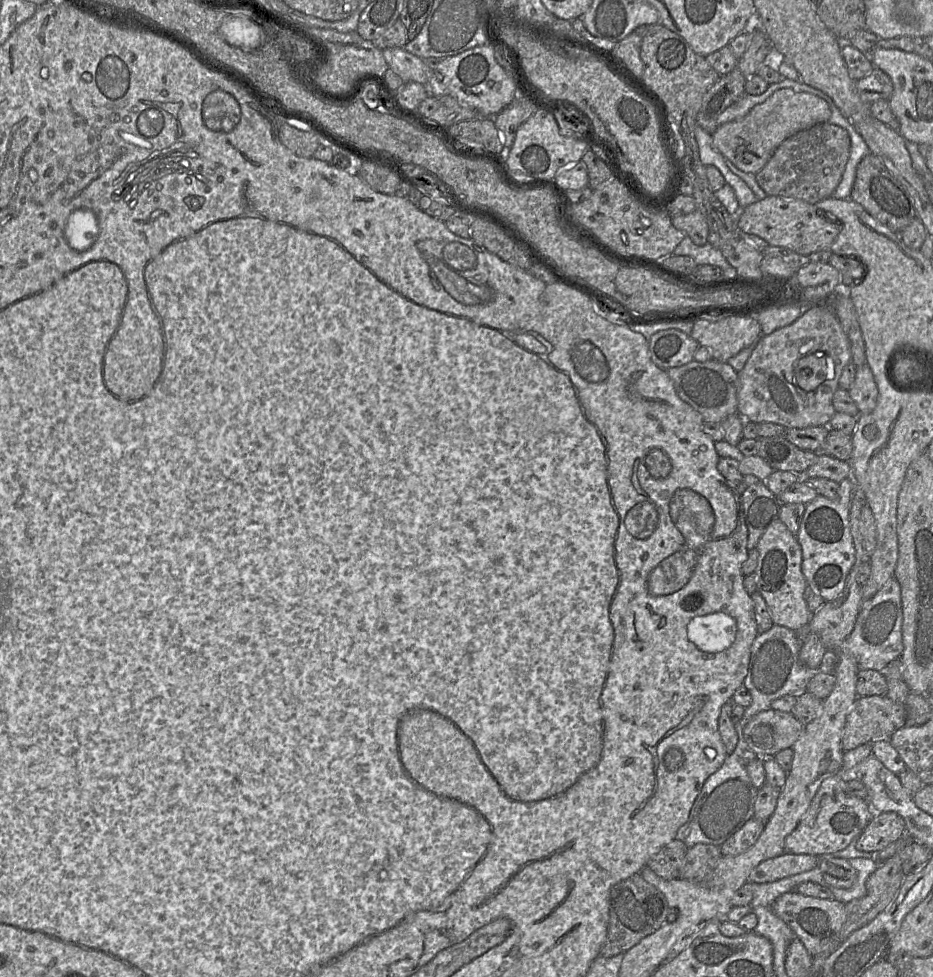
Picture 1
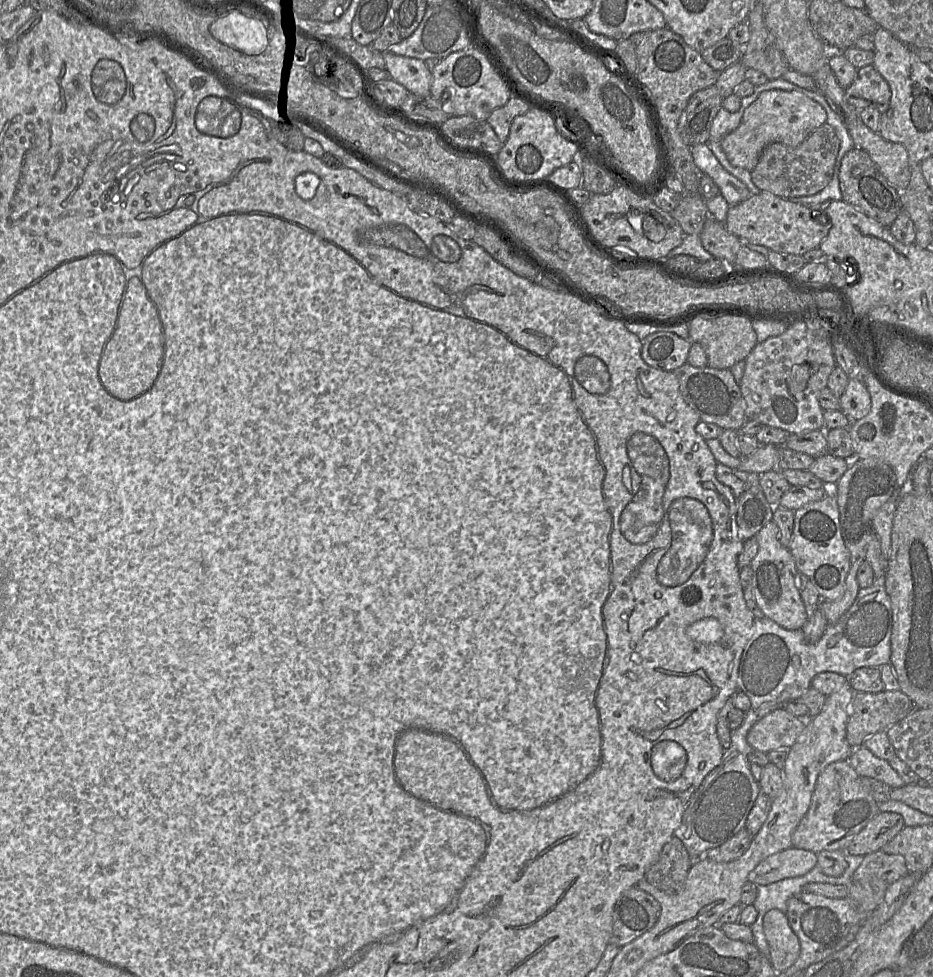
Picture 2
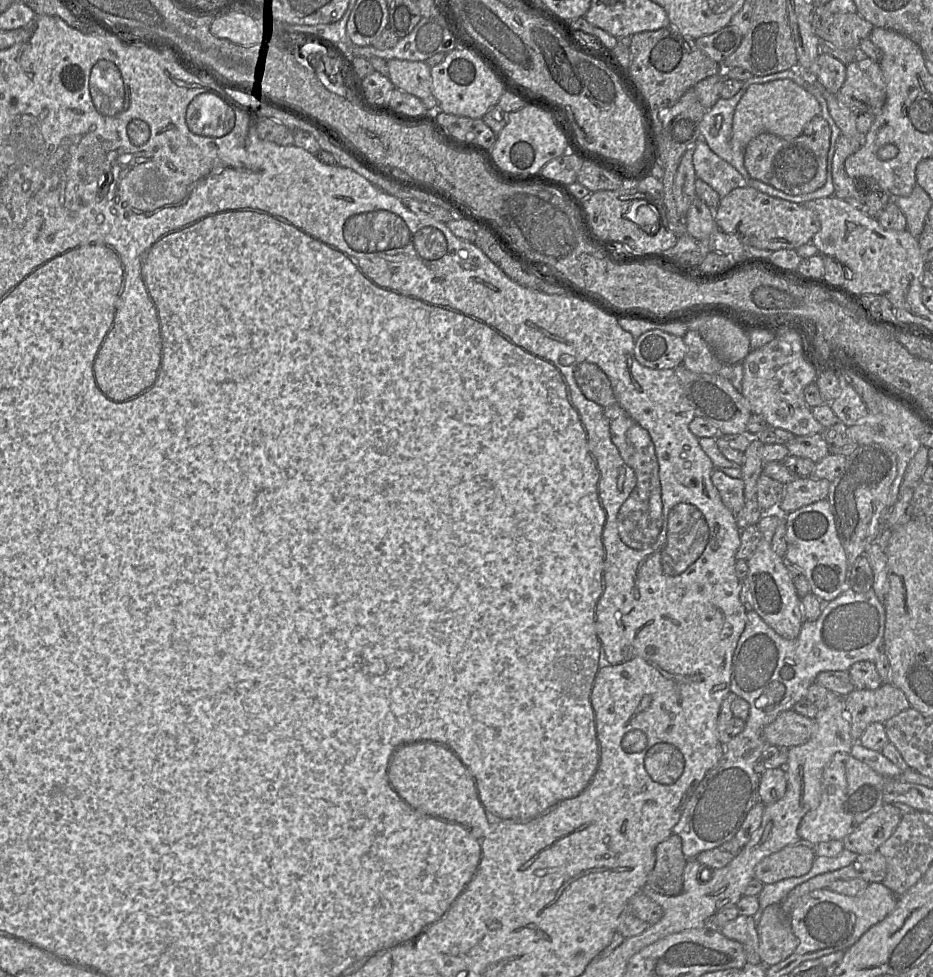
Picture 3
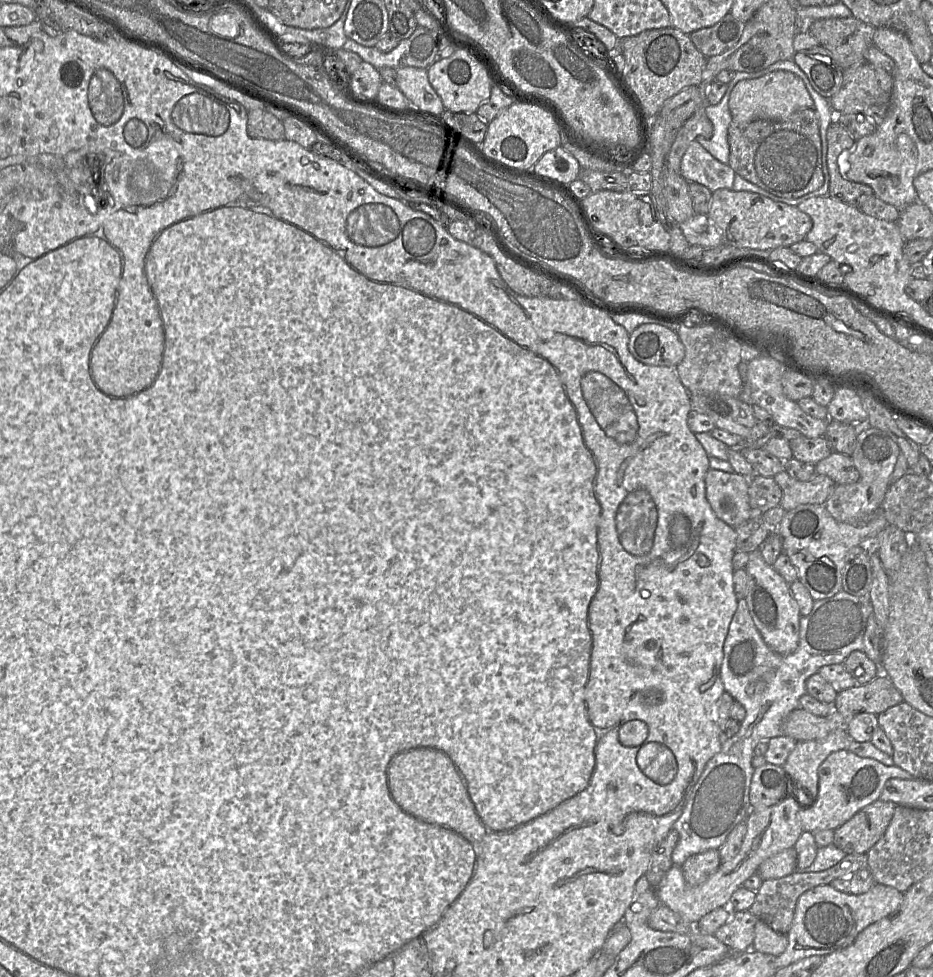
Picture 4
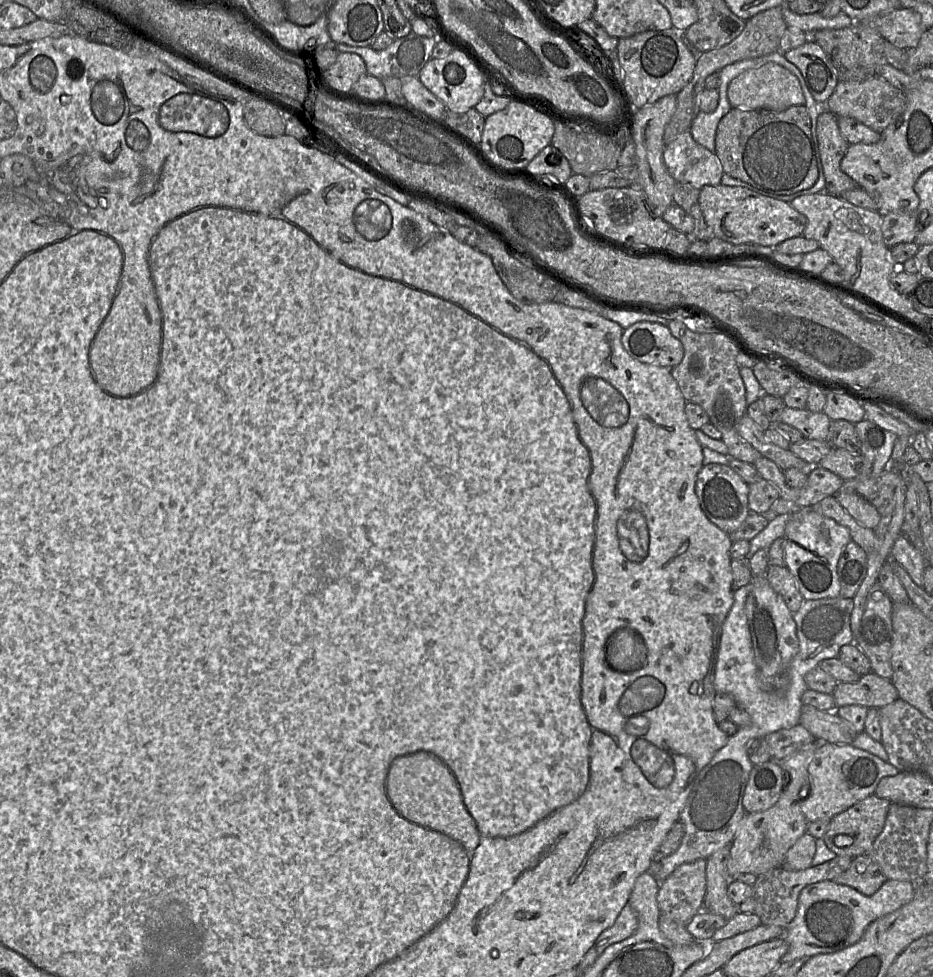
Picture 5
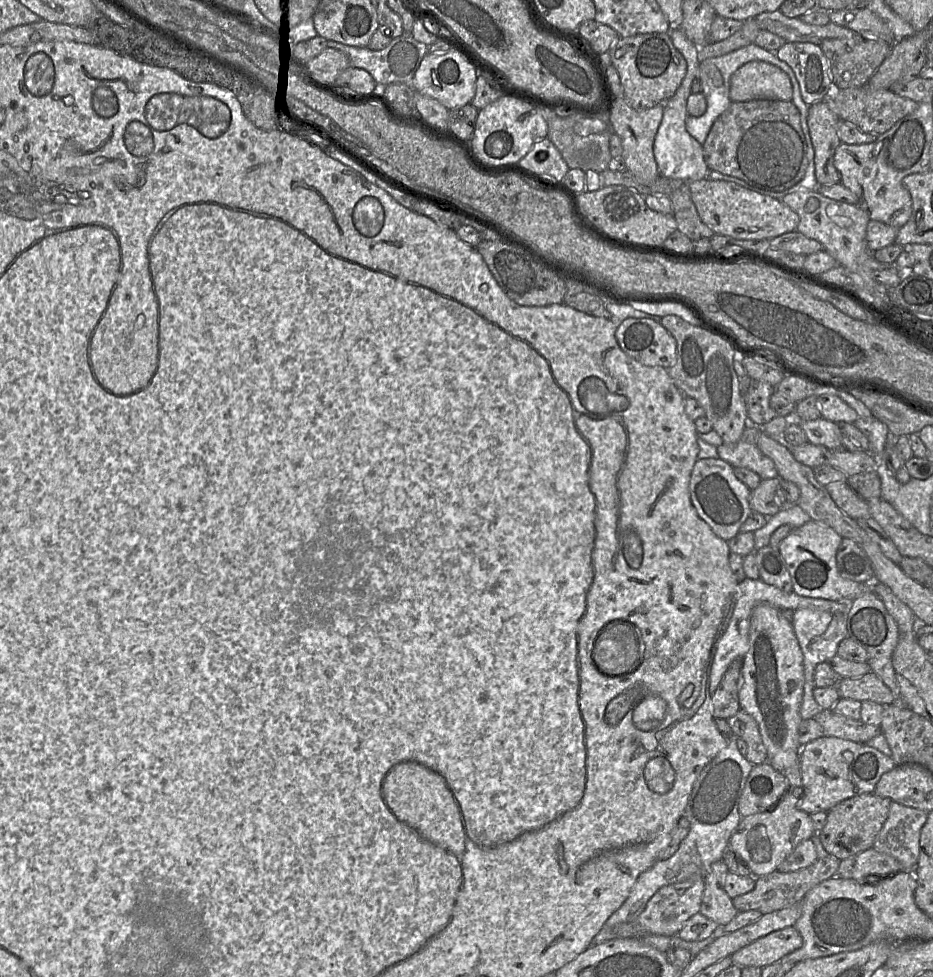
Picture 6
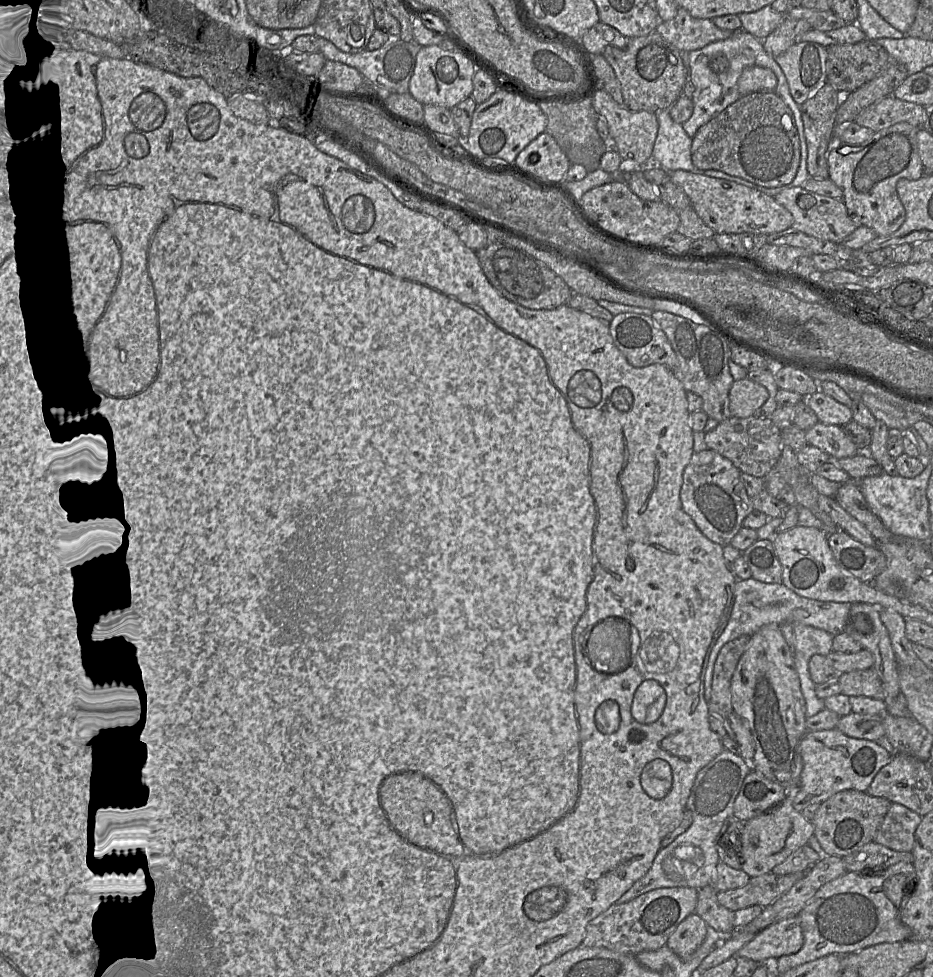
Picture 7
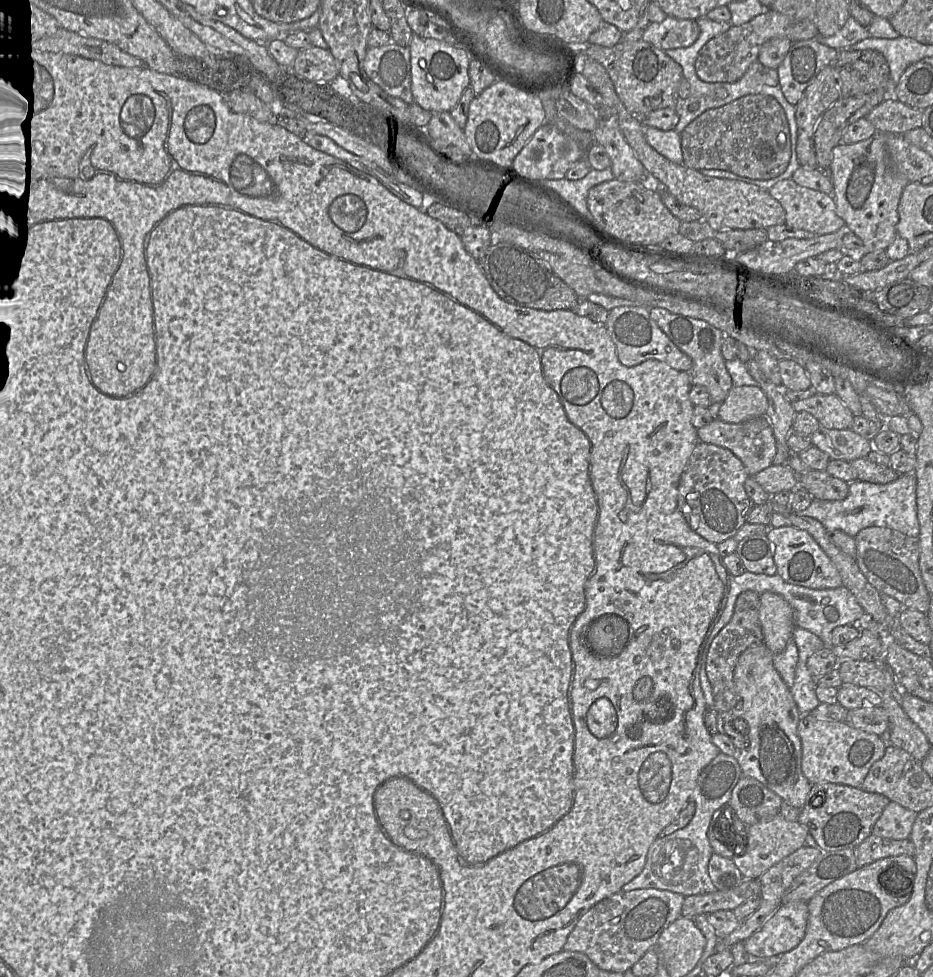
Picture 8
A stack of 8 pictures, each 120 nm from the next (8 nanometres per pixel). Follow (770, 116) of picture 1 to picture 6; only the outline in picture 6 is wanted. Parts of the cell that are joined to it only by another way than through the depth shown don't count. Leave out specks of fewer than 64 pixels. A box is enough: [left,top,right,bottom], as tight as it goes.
[730,61,793,102]

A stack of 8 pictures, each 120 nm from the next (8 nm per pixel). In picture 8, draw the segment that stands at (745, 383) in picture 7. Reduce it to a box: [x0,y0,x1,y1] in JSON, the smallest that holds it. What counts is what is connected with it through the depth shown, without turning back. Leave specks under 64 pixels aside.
[717,385,768,424]

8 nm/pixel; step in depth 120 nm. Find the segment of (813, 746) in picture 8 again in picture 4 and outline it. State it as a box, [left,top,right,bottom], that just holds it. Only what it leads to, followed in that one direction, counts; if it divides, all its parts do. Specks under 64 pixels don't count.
[798,750,914,832]

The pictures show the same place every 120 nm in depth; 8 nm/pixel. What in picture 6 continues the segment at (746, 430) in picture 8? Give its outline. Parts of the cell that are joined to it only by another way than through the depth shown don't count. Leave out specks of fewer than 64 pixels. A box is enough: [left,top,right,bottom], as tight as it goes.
[717,440,778,480]

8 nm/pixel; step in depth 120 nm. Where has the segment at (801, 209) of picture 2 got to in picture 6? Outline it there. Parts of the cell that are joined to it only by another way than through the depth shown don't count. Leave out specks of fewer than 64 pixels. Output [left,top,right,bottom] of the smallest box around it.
[690,180,799,240]

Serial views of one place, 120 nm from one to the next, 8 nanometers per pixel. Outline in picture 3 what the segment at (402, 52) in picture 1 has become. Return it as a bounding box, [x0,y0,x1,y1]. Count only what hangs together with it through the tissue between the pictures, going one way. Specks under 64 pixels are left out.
[387,59,438,111]

